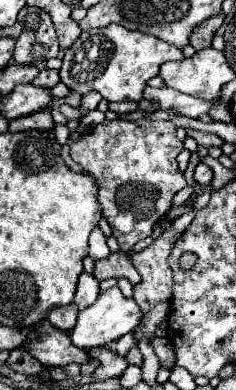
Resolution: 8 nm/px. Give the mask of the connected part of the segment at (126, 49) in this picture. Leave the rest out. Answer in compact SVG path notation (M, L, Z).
M111 23L107 27L101 27L97 31L89 31L89 33L81 33L81 37L75 41L73 49L69 53L65 53L63 57L63 67L59 69L61 81L71 89L77 91L81 95L91 93L91 91L99 91L103 95L103 99L107 101L135 101L139 103L143 99L143 89L147 87L147 81L151 77L159 75L159 67L167 61L181 61L183 59L183 51L141 31L129 31L117 23Z

